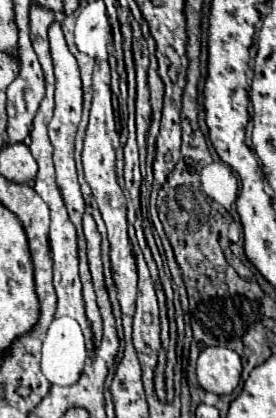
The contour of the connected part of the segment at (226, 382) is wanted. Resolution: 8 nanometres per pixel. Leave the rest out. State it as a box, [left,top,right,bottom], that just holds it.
[198,347,240,395]

